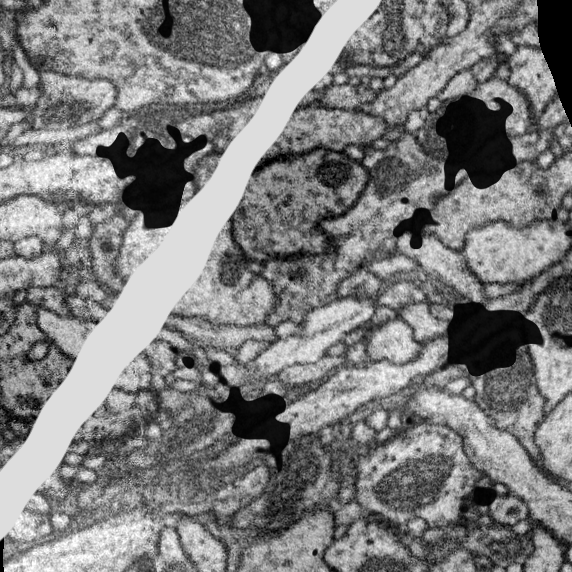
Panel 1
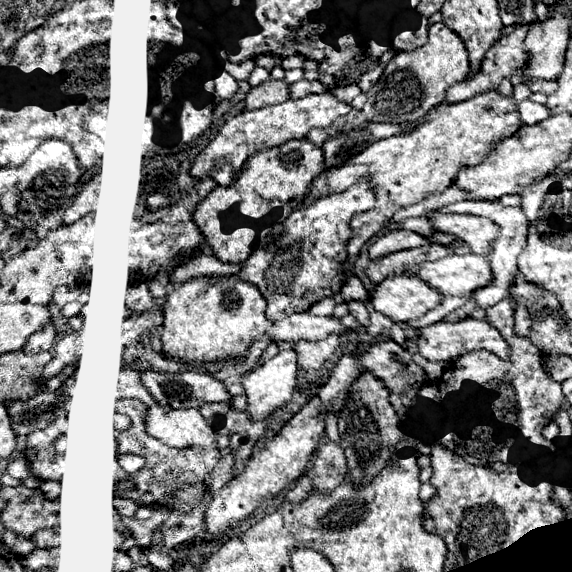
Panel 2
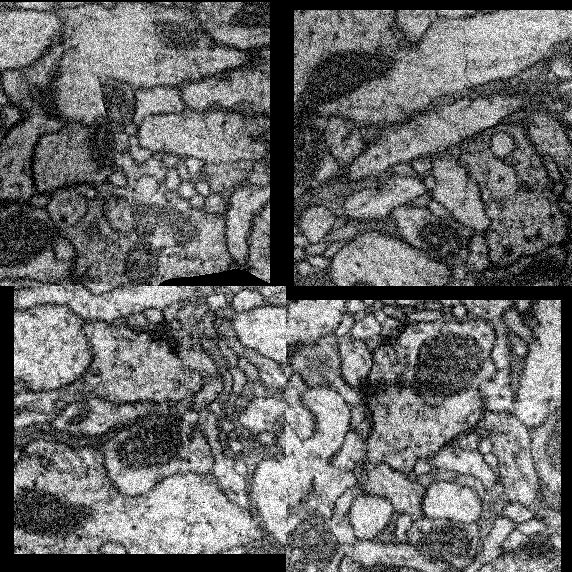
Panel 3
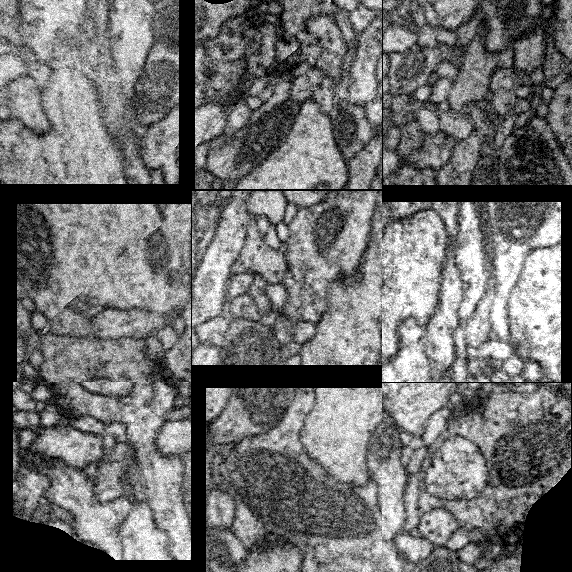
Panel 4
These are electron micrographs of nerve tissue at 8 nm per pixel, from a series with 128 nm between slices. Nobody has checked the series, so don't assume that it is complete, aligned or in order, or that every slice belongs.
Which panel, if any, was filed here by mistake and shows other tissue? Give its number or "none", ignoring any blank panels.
none

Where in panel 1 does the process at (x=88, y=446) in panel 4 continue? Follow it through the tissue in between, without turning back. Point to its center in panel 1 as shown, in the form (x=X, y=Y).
(x=569, y=330)

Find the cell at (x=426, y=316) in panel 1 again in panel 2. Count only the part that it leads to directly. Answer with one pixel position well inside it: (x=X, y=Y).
(x=458, y=275)

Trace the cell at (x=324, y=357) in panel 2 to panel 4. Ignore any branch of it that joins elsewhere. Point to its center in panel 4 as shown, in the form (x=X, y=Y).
(x=265, y=200)

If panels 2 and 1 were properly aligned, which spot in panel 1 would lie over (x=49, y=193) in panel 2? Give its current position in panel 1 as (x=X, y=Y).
(x=87, y=111)

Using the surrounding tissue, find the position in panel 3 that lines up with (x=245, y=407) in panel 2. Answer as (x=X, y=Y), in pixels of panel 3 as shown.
(x=398, y=200)

